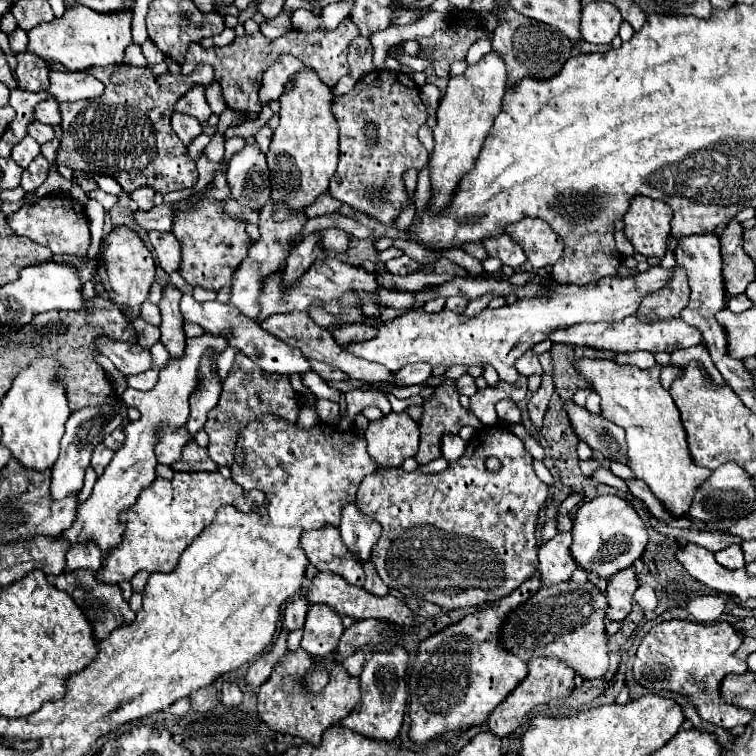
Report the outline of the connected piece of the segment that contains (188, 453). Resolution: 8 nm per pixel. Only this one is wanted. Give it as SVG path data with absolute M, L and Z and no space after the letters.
M195 441L187 443L179 461L171 465L173 471L217 471L217 463L213 463L203 447Z

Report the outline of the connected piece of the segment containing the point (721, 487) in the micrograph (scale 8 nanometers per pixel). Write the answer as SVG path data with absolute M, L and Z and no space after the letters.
M727 463L719 469L715 469L711 473L711 477L703 485L699 485L699 489L693 495L689 515L703 523L723 521L723 519L733 523L755 509L755 487L753 485L755 485L755 481L741 467L735 467L735 463Z

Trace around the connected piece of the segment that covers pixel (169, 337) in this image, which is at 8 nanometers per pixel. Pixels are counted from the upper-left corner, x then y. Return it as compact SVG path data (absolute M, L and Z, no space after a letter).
M167 285L163 289L163 299L159 303L159 309L161 309L161 343L165 345L165 349L169 351L171 357L175 355L183 355L183 343L185 343L185 333L183 333L183 315L179 311L179 299L181 299L181 293L173 287L173 285Z

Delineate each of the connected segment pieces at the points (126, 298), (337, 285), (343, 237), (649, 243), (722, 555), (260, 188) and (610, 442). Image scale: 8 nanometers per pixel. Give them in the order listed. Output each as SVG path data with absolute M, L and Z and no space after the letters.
M115 227L109 237L103 241L103 251L101 251L101 283L109 295L109 299L119 307L125 309L127 319L139 317L141 305L149 297L149 289L155 281L155 261L151 251L143 245L143 241L129 231L127 227Z
M327 257L327 259L317 259L301 279L295 281L295 285L291 287L283 287L283 273L279 275L271 275L271 279L267 279L267 283L263 283L263 291L259 293L259 319L257 323L265 321L269 315L275 313L293 313L293 311L307 311L311 307L311 303L319 303L323 305L327 311L339 311L339 297L343 295L343 291L349 289L359 289L359 291L375 291L377 285L377 275L375 273L367 273L363 267L355 267L349 265L337 257Z
M323 229L319 233L323 237L323 249L325 251L333 251L333 253L347 251L347 243L349 243L351 235L347 235L345 231L341 231L341 229Z
M635 197L623 219L623 231L637 253L663 259L671 235L671 219L673 211L671 207L667 207L667 203L647 197Z
M729 545L721 551L715 553L715 559L719 565L727 567L727 569L743 569L745 561L743 561L743 551L739 545Z
M245 145L233 155L227 171L227 181L235 201L251 209L263 207L271 197L267 161L259 145Z
M573 401L565 403L563 409L569 413L575 435L585 441L593 451L599 451L609 461L627 463L627 443L625 431L601 415L591 415L585 407L575 405Z

